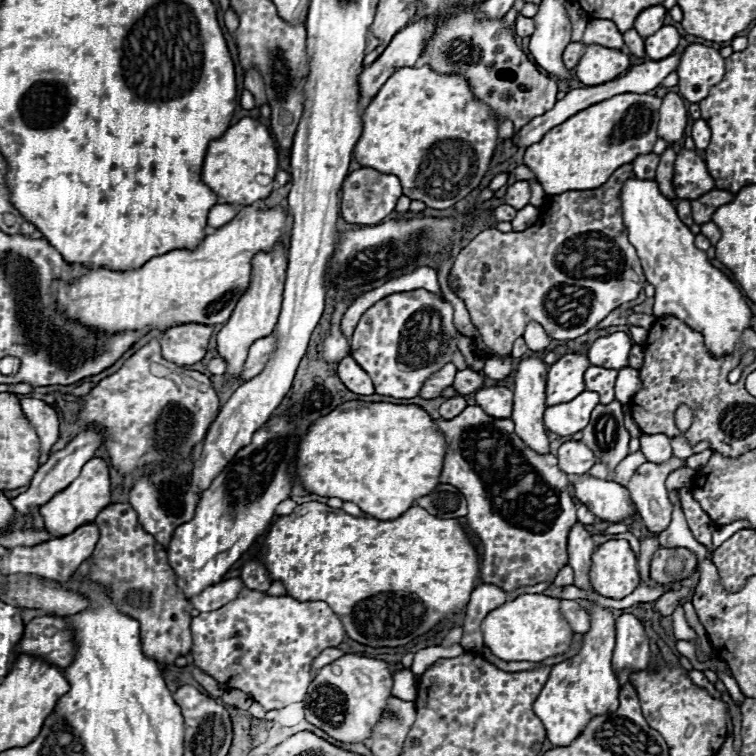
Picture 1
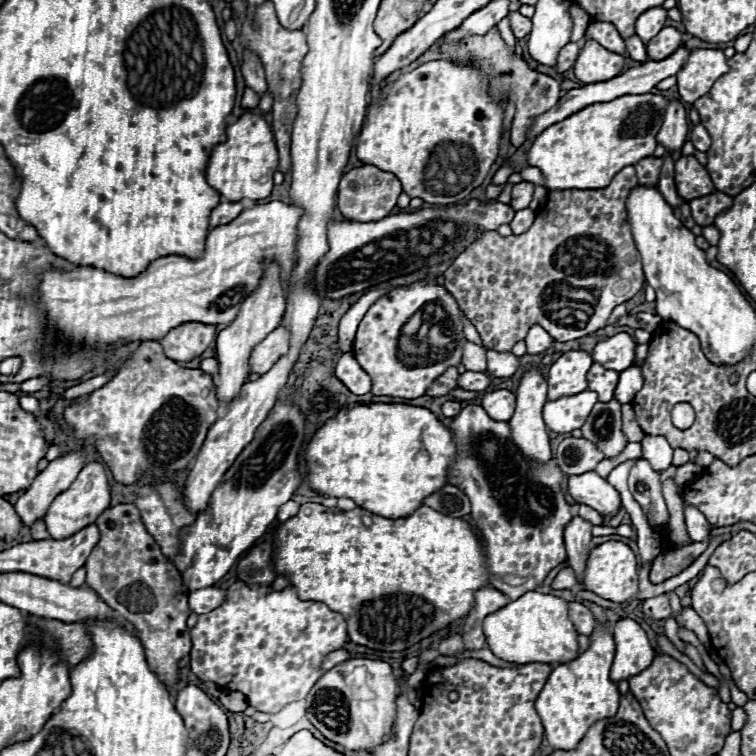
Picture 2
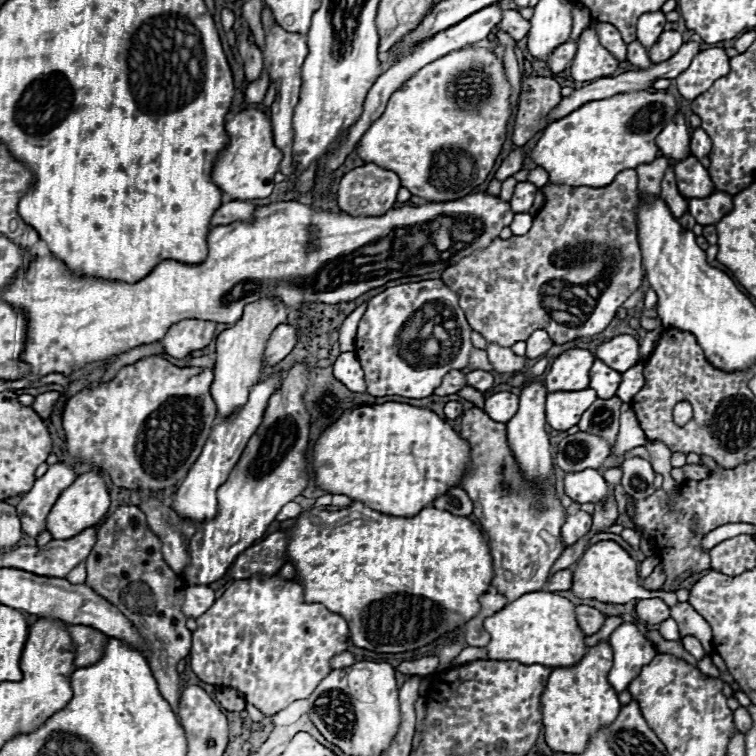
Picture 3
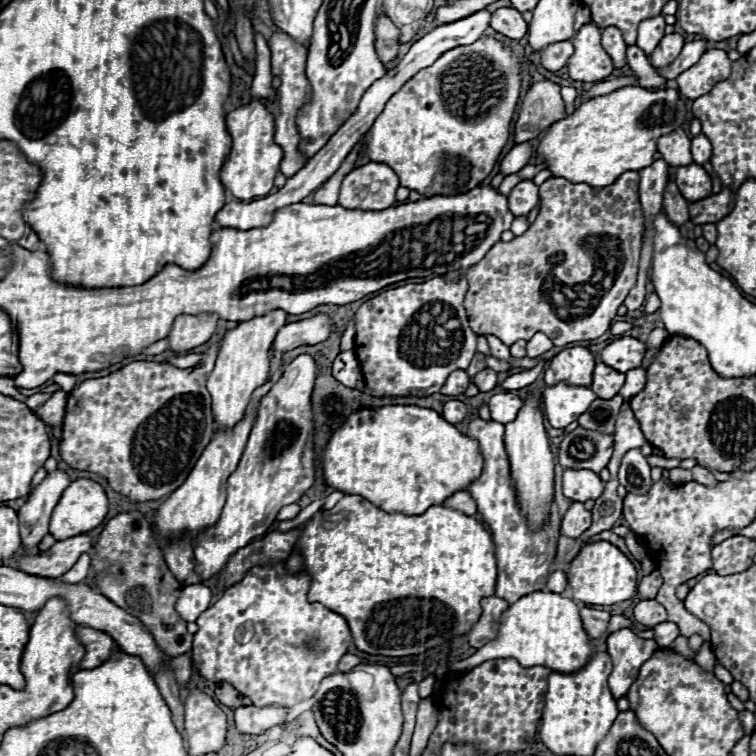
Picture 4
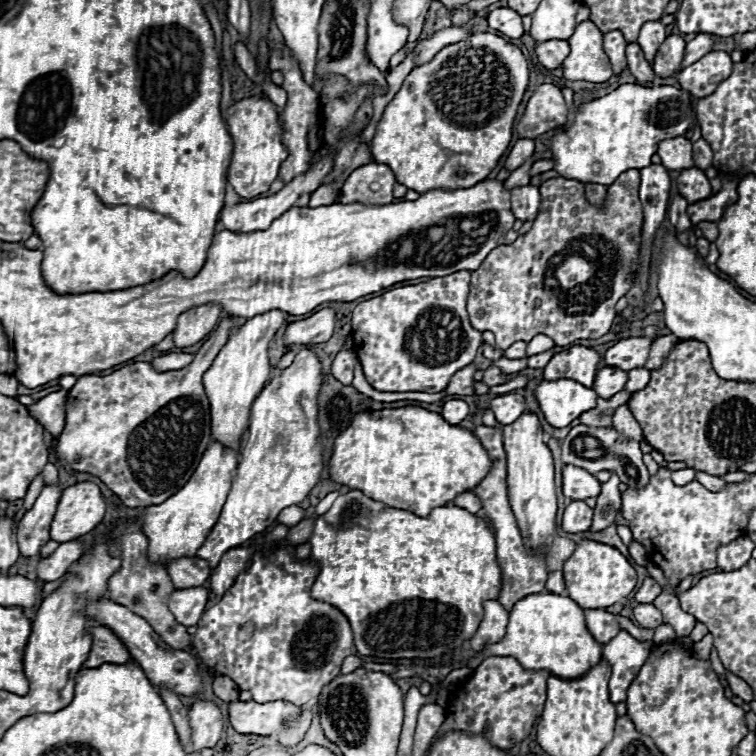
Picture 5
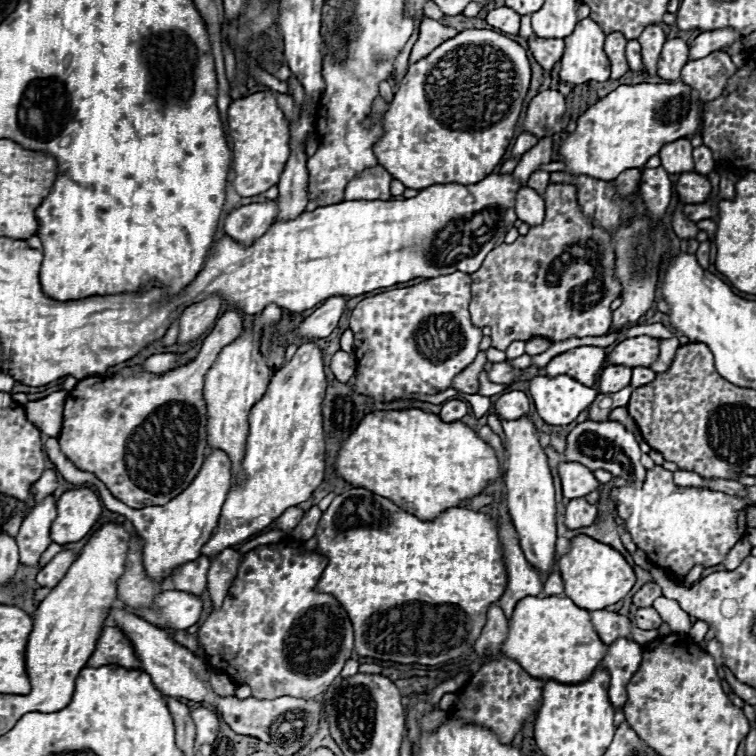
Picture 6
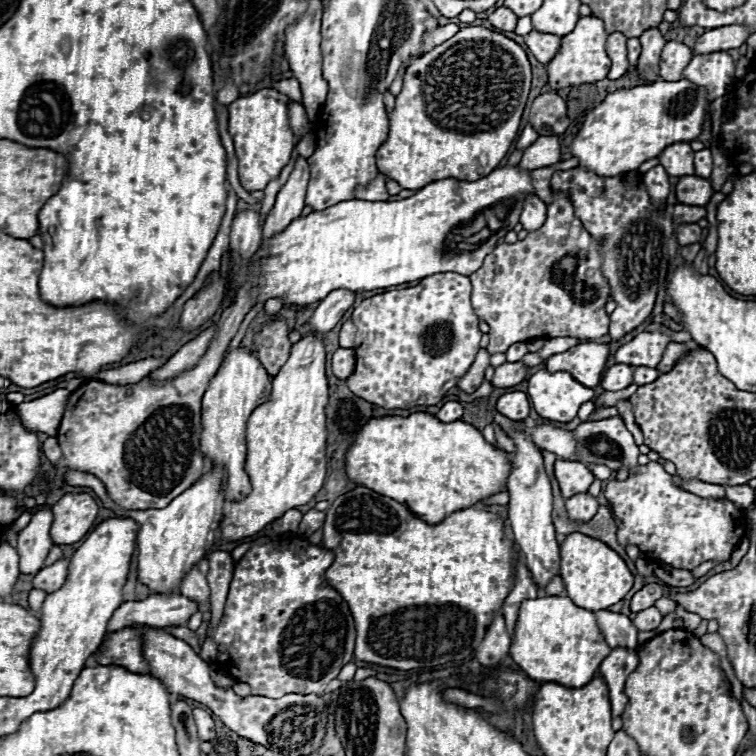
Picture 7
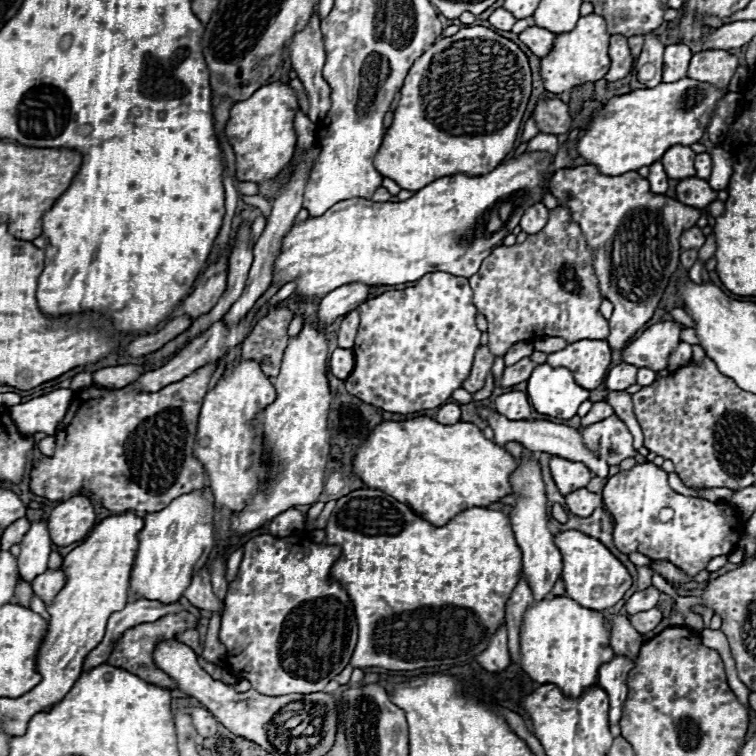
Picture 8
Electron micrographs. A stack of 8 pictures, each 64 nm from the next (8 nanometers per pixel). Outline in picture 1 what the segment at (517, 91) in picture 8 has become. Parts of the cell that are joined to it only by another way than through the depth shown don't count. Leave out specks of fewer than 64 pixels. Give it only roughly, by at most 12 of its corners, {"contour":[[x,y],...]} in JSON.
{"contour":[[396,70],[354,156],[444,210],[482,182],[500,120],[464,76]]}

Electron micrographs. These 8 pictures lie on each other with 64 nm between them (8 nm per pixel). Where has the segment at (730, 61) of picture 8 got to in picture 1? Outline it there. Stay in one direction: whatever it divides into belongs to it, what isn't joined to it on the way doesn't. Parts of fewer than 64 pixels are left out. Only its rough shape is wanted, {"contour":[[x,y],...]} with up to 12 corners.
{"contour":[[690,44],[678,66],[680,96],[700,102],[726,72],[716,48]]}

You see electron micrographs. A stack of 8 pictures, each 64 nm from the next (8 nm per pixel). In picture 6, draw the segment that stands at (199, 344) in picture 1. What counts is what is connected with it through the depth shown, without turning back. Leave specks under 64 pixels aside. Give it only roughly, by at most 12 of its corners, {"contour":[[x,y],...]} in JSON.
{"contour":[[220,296],[186,306],[178,342],[204,336],[218,318]]}

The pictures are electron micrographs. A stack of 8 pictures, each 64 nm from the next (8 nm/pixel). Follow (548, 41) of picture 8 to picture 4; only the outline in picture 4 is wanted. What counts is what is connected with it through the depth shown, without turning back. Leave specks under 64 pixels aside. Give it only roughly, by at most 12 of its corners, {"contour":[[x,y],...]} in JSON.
{"contour":[[570,40],[540,50],[542,66],[556,72],[574,52]]}

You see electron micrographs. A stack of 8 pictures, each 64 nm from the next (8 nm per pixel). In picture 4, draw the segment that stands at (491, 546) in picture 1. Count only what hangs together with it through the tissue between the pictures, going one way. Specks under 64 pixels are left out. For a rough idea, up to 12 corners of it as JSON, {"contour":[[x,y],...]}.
{"contour":[[474,418],[466,434],[486,462],[466,490],[494,538],[496,596],[514,604],[546,588],[550,522],[520,516],[504,424]]}

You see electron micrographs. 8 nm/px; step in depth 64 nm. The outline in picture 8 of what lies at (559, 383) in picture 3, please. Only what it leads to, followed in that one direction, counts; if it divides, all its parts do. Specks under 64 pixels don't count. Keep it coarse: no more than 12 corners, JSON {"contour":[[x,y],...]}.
{"contour":[[578,340],[548,354],[578,386],[594,390],[606,378],[606,340]]}

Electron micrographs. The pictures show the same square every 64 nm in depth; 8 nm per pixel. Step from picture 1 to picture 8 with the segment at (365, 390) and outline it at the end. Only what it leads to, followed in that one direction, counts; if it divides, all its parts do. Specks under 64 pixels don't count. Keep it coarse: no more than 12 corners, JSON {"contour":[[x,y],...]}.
{"contour":[[336,348],[330,356],[330,372],[346,380],[354,370],[354,354]]}

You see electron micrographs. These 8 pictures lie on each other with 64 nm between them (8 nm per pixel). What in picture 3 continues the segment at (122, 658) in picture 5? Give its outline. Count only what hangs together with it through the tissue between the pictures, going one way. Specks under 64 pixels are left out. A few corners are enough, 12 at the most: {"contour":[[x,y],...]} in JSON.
{"contour":[[68,626],[74,664],[86,668],[102,658],[106,636],[90,626]]}

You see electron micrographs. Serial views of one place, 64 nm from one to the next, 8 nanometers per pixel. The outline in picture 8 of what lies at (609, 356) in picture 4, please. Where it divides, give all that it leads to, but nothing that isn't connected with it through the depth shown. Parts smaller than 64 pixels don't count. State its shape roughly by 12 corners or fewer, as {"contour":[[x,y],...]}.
{"contour":[[660,322],[622,350],[638,368],[664,370],[680,344],[676,322]]}

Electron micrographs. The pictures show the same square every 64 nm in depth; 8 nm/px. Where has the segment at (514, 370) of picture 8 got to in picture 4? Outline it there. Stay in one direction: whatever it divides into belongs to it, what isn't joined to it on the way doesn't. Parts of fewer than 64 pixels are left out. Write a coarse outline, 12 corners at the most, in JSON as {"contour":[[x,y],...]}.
{"contour":[[484,368],[472,382],[480,392],[488,392],[498,384],[498,372]]}

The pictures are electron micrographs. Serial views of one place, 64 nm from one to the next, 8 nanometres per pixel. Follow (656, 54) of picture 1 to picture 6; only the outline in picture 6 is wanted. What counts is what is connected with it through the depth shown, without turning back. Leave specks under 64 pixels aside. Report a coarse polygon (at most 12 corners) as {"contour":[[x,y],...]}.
{"contour":[[680,38],[666,40],[658,76],[678,80],[690,48]]}

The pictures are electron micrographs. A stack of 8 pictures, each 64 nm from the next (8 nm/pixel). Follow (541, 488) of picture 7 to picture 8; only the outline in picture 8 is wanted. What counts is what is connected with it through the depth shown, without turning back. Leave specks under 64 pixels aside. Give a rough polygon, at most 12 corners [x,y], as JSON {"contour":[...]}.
{"contour":[[532,452],[512,474],[512,528],[534,600],[562,574]]}

